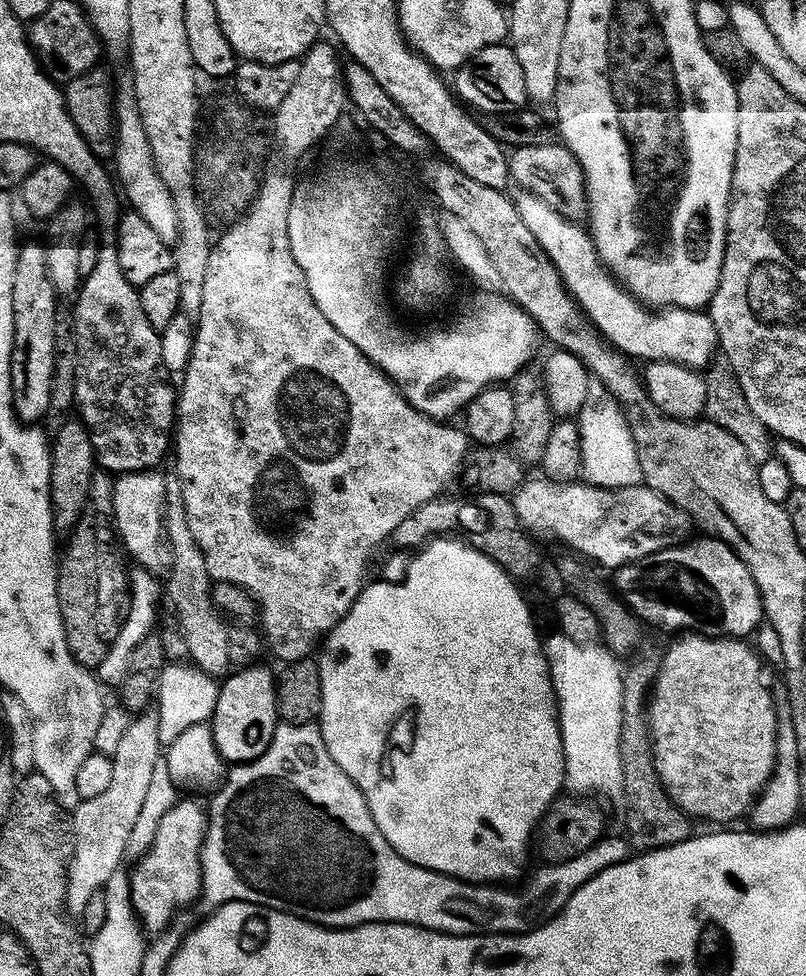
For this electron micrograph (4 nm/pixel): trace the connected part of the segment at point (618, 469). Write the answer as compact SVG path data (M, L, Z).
M599 382L589 386L585 401L578 413L581 438L581 469L587 483L597 488L635 488L641 483L640 462L636 453L636 442L616 397L608 393Z

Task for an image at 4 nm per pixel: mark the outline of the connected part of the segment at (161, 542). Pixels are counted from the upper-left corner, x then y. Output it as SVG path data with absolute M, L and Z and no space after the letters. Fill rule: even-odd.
M149 470L140 472L125 472L115 477L116 485L112 488L112 512L111 519L116 524L115 535L122 545L123 551L129 557L137 560L139 567L145 572L153 574L167 573L172 564L172 552L168 545L168 539L164 531L164 508L165 508L165 477L159 476L159 471Z

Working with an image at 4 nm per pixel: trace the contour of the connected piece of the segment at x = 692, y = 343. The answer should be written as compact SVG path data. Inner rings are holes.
M523 190L515 193L514 203L522 222L530 226L530 234L534 234L564 280L564 287L572 293L573 300L595 325L596 331L617 352L629 358L637 356L641 362L668 360L697 370L707 369L713 363L712 355L718 352L718 339L707 311L691 308L653 310L641 304L619 280L602 271L592 237L579 223L568 220L546 206L542 198Z

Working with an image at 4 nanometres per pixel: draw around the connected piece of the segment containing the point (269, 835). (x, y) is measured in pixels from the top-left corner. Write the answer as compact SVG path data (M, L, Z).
M277 723L274 738L268 749L258 758L249 760L247 764L229 767L226 772L226 779L219 788L215 789L212 798L212 805L209 803L206 808L208 829L204 832L204 846L200 849L200 896L202 901L204 900L205 909L215 910L231 900L245 900L246 902L254 902L267 908L301 916L310 922L321 924L327 928L353 928L359 924L413 924L419 928L429 928L435 932L448 932L452 936L474 936L493 932L505 932L515 936L522 932L529 932L531 928L539 928L549 916L559 912L561 906L570 898L570 894L574 894L574 890L578 890L578 886L582 886L602 870L629 859L630 856L630 845L623 835L619 834L619 836L614 836L610 840L601 838L582 854L564 860L561 864L548 864L537 876L530 877L531 875L529 875L523 881L523 884L525 883L524 888L516 888L520 886L497 886L496 884L474 884L466 880L455 880L453 876L445 876L443 872L435 872L429 868L418 866L414 862L402 858L402 854L398 854L398 850L394 850L394 846L390 846L390 842L386 842L386 838L382 838L382 830L378 830L362 790L358 790L356 783L336 765L334 758L330 758L330 750L326 750L326 742L315 723Z

